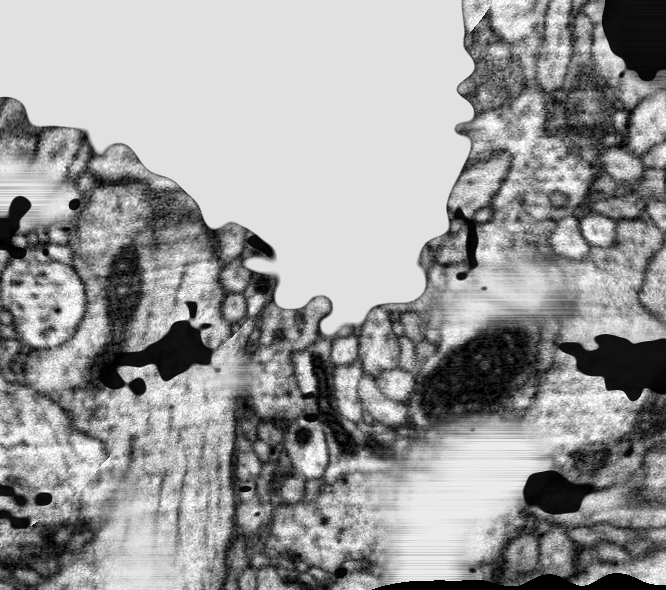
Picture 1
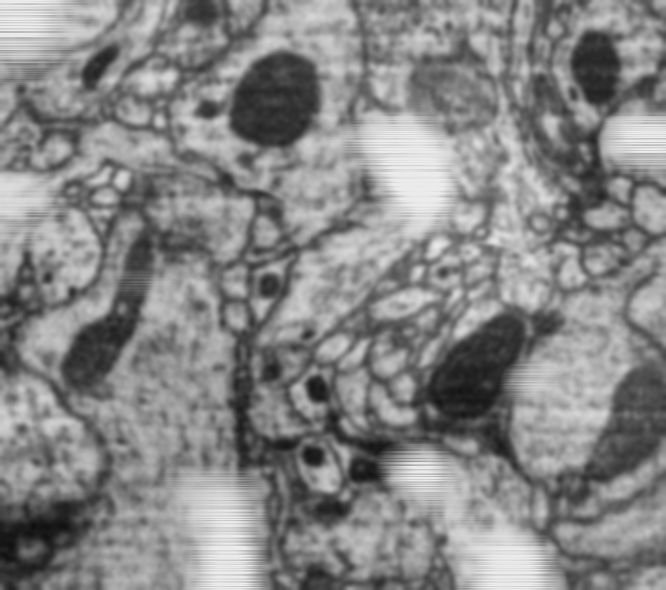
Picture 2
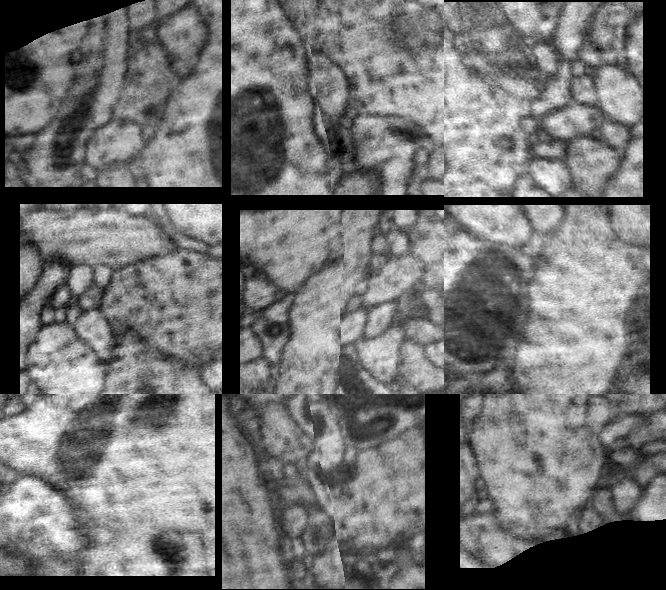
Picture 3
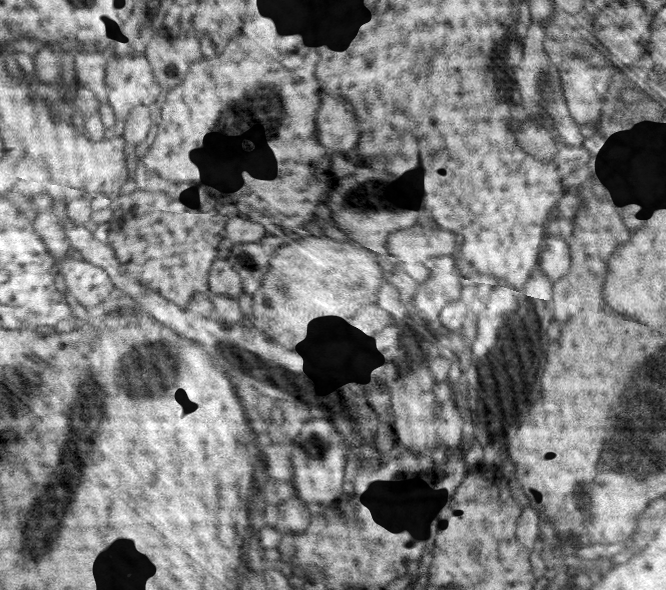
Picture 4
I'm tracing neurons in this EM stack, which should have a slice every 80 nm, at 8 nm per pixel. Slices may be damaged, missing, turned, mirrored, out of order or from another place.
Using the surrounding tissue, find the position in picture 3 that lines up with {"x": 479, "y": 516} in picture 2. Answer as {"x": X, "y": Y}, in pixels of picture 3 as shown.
{"x": 523, "y": 426}

